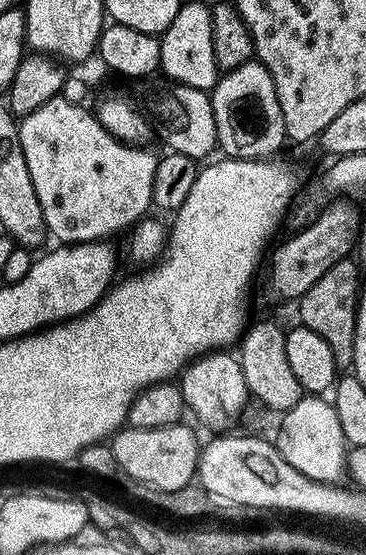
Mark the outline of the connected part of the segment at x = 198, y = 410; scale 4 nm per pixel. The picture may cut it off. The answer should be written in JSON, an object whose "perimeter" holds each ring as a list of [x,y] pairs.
{"perimeter":[[[221,349],[199,356],[184,368],[178,383],[184,395],[185,408],[202,426],[209,427],[212,433],[231,432],[244,406],[250,403],[246,377],[242,377],[239,358],[235,354],[228,354],[232,353]]]}

